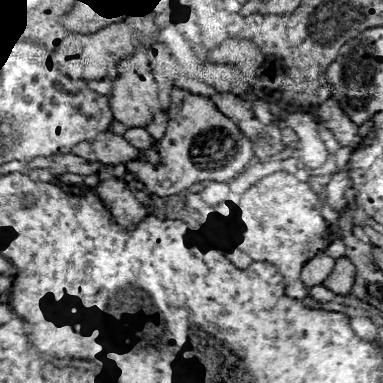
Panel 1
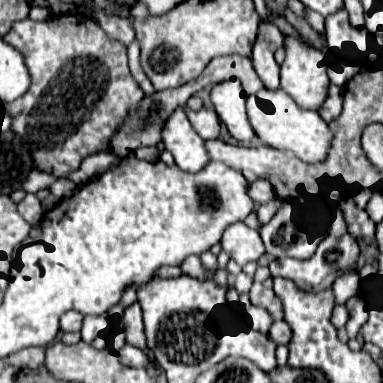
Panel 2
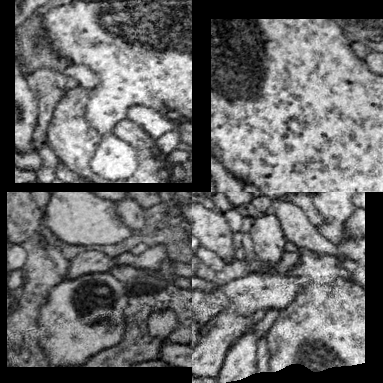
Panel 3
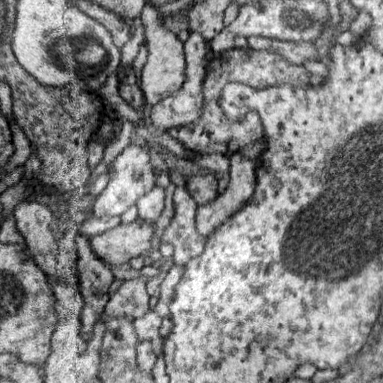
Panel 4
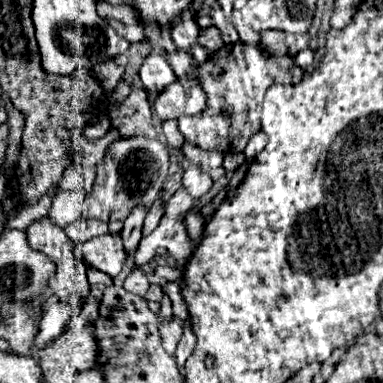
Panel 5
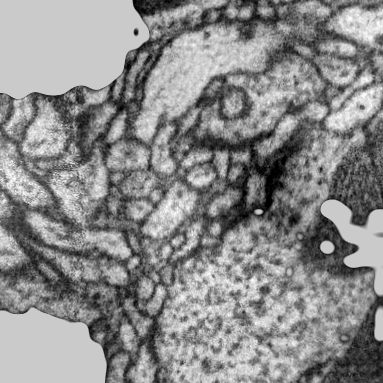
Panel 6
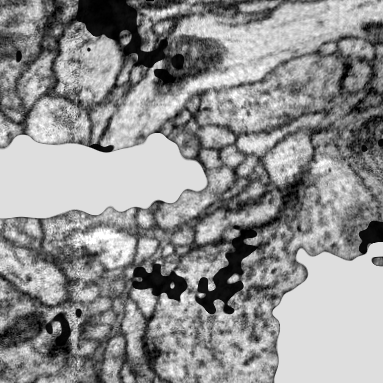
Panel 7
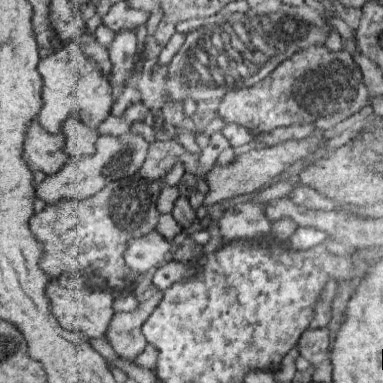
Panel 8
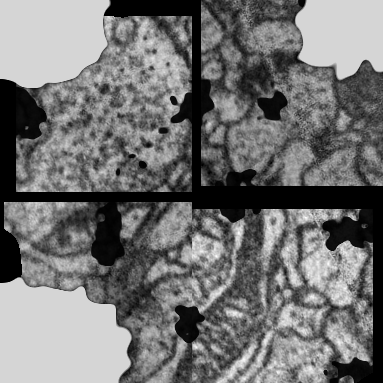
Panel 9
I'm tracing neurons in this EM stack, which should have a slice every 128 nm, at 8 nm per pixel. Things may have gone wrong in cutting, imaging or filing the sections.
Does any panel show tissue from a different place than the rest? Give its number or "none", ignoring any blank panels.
2

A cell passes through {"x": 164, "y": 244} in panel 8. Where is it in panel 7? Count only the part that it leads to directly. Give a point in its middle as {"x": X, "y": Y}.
{"x": 115, "y": 249}

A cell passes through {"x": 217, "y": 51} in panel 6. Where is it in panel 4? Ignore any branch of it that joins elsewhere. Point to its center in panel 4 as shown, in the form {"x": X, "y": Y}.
{"x": 163, "y": 75}

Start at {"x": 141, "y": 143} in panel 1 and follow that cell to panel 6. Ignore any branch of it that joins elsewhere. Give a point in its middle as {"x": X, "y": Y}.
{"x": 162, "y": 163}

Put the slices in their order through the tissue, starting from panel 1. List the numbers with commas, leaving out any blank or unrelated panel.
1, 5, 4, 3, 6, 7, 9, 8

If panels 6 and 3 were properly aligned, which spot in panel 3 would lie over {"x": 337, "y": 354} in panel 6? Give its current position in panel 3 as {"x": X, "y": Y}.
{"x": 326, "y": 31}

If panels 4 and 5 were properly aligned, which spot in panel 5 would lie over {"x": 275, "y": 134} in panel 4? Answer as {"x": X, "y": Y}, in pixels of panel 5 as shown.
{"x": 277, "y": 135}

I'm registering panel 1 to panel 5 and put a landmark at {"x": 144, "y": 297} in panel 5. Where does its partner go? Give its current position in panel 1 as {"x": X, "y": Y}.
{"x": 88, "y": 142}

